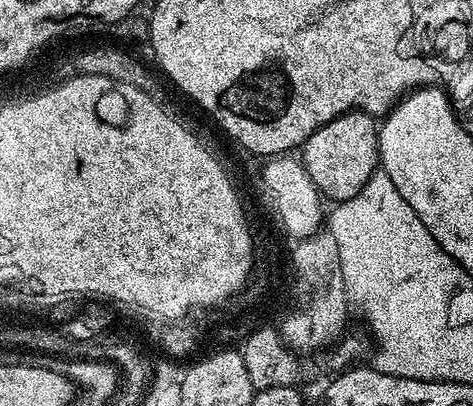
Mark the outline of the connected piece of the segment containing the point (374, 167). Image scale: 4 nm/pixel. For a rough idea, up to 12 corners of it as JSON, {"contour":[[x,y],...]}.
{"contour":[[375,117],[320,126],[300,159],[327,201],[360,194],[379,171]]}

